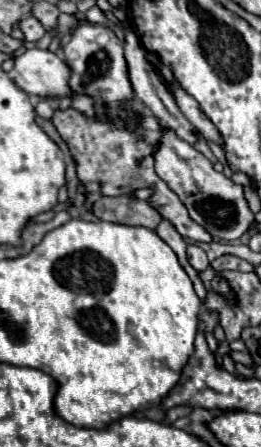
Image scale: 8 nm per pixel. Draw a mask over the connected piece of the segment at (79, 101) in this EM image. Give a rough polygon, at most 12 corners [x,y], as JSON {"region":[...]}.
{"region":[[73,95],[73,109],[85,117],[95,117],[93,99],[87,95]]}

